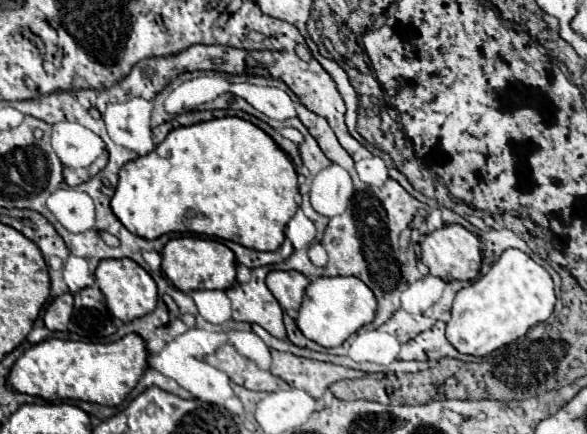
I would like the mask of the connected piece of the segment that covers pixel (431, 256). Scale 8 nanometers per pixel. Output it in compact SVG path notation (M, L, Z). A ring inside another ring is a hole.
M447 224L441 230L427 234L421 242L421 262L429 268L431 276L443 280L475 280L481 270L481 242L461 224Z

